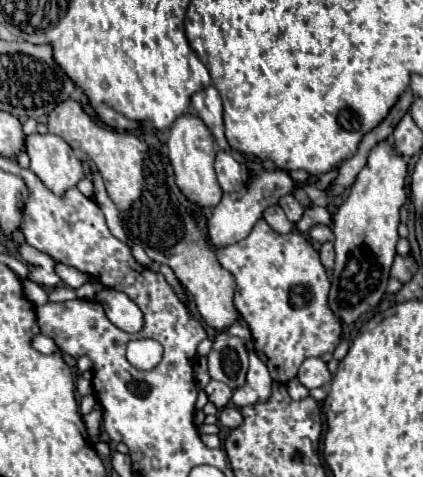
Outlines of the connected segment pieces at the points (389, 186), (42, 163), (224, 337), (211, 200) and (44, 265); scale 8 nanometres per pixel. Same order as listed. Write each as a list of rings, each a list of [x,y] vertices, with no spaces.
[[[378,143],[372,149],[366,167],[356,177],[356,183],[352,185],[348,199],[342,203],[334,217],[336,265],[332,273],[328,307],[344,325],[354,323],[362,313],[372,311],[386,291],[388,271],[396,255],[396,229],[400,223],[400,207],[406,201],[406,173],[406,163],[400,155],[392,151],[392,143]]]
[[[52,133],[30,135],[26,139],[26,151],[32,161],[30,169],[56,195],[64,195],[86,175],[84,165],[70,145]]]
[[[222,331],[208,355],[208,371],[212,379],[228,385],[232,391],[240,389],[248,373],[248,353],[244,341]]]
[[[186,113],[174,121],[168,135],[168,157],[172,169],[176,173],[178,189],[188,197],[188,201],[196,201],[200,207],[216,207],[222,197],[220,183],[214,173],[214,155],[216,155],[216,141],[210,135],[208,127],[202,123],[200,117]]]
[[[16,243],[16,251],[20,253],[20,257],[24,259],[24,263],[28,265],[34,265],[36,269],[44,271],[44,273],[54,273],[54,261],[52,257],[48,257],[46,253],[26,245],[26,243]]]

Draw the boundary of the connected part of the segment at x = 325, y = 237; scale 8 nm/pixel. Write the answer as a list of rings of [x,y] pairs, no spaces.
[[[312,225],[310,231],[308,231],[308,235],[310,235],[310,239],[314,239],[314,241],[318,241],[318,243],[334,241],[334,233],[332,233],[332,229],[326,227],[326,225]]]

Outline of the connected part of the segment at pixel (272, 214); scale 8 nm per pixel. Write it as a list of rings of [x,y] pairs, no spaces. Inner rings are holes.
[[[270,205],[264,213],[262,213],[264,221],[276,231],[276,233],[290,233],[292,231],[292,223],[286,219],[284,211],[278,207],[278,205]]]

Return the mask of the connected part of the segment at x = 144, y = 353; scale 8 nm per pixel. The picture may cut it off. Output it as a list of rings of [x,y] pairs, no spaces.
[[[154,339],[133,340],[126,347],[126,359],[142,371],[154,369],[162,357],[163,347]]]

